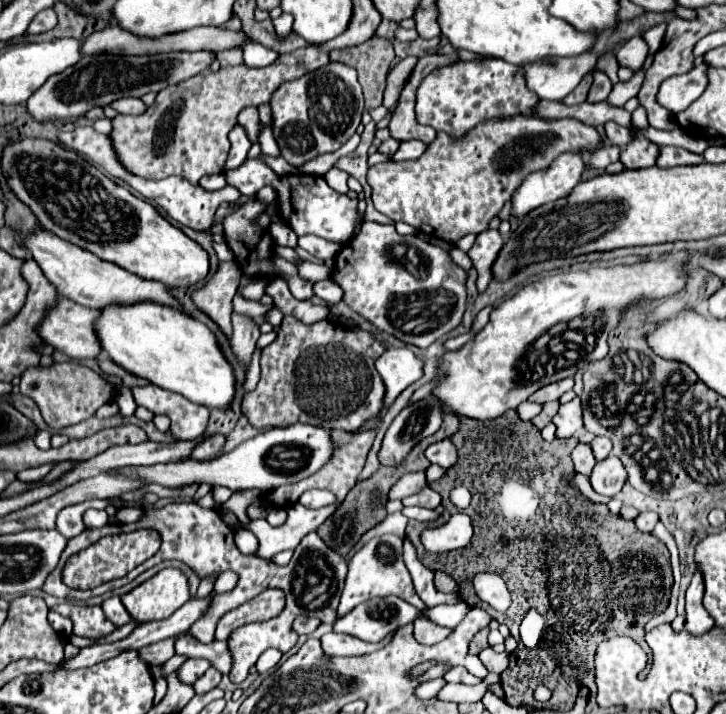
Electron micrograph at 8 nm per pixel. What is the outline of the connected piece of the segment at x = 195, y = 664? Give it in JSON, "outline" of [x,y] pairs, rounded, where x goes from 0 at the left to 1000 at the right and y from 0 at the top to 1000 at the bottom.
{"outline":[[[256,924],[245,938],[245,952],[251,958],[264,958],[267,952],[273,952],[273,947],[278,947],[284,938],[289,936],[287,924]]]}

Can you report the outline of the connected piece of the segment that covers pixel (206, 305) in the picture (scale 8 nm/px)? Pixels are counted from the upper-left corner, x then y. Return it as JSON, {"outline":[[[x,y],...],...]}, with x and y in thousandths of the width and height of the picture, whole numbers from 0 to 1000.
{"outline":[[[303,367],[300,381],[292,392],[264,412],[267,426],[284,437],[309,468],[317,471],[317,437],[320,437],[320,417],[328,403],[328,392],[333,387],[333,375],[325,367]]]}

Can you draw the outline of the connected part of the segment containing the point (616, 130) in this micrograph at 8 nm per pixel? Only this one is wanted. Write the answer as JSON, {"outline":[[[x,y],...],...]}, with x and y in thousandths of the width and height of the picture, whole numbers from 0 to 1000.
{"outline":[[[835,171],[835,174],[832,174],[832,185],[835,185],[835,196],[837,196],[840,202],[854,204],[854,207],[860,207],[860,204],[871,196],[868,185],[865,185],[860,176],[851,176],[851,174],[846,174],[846,171]]]}

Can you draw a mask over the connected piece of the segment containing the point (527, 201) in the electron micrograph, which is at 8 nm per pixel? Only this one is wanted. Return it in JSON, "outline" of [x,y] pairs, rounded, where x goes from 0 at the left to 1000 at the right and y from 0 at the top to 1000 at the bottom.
{"outline":[[[796,213],[771,216],[755,235],[730,244],[708,269],[705,300],[719,305],[725,297],[780,277],[788,263],[799,255],[804,241],[804,221]]]}

